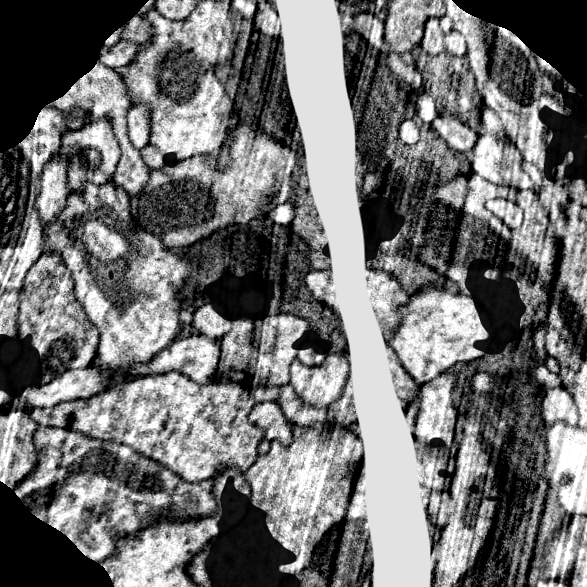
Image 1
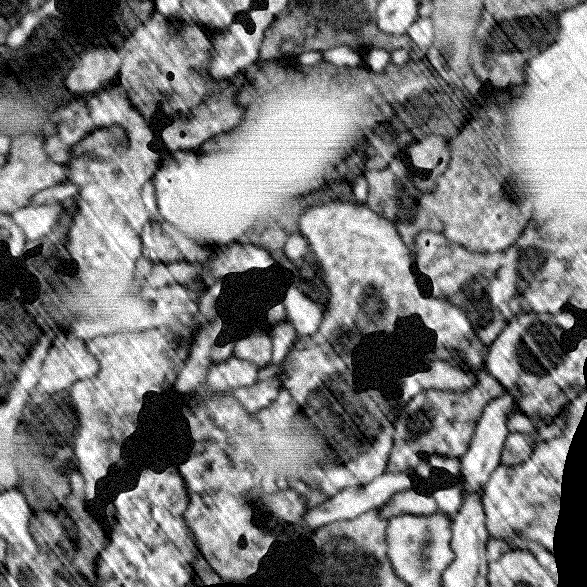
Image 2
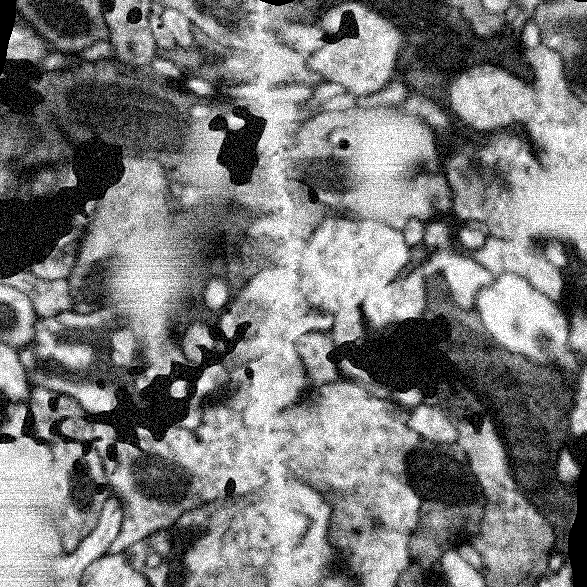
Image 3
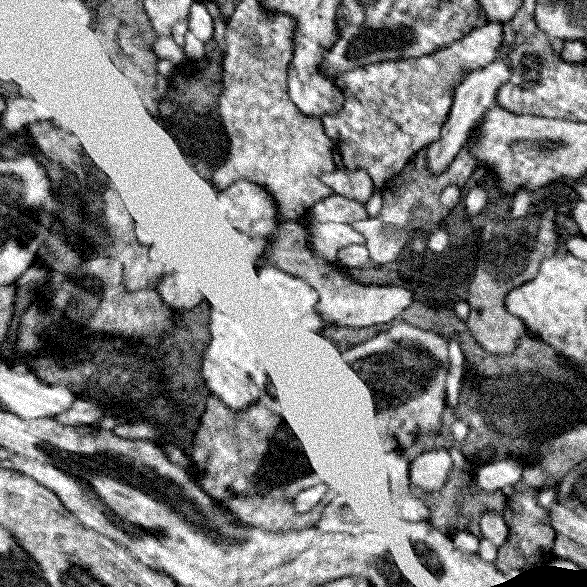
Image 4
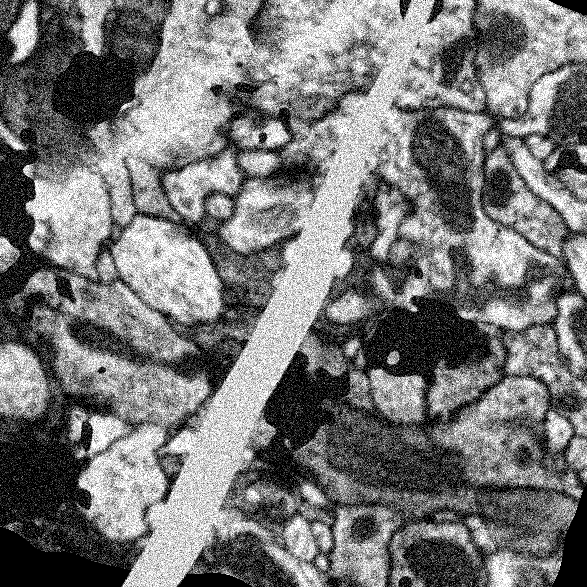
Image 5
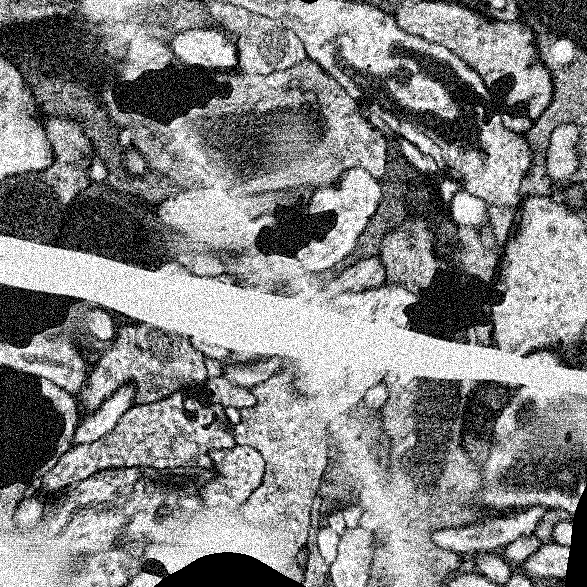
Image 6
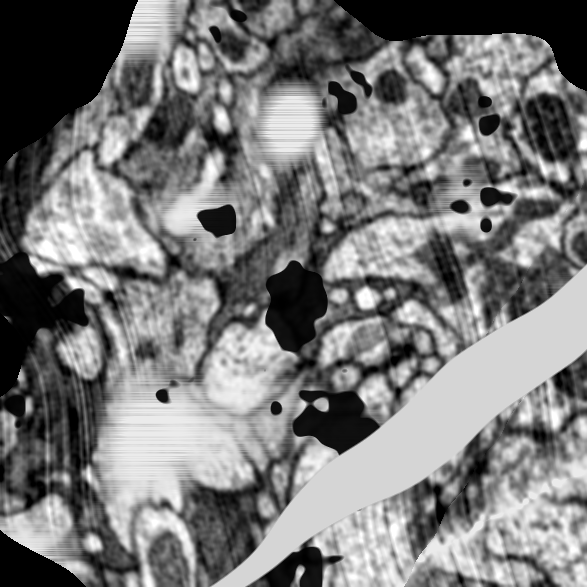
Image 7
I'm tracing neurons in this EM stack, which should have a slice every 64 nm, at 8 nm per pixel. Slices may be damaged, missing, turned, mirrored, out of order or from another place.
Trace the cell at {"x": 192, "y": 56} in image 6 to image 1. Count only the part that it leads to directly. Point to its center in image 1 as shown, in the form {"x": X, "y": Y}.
{"x": 460, "y": 138}

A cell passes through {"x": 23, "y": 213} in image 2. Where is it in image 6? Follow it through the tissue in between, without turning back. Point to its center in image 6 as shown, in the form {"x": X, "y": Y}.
{"x": 447, "y": 190}

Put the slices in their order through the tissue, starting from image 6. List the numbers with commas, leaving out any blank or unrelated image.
6, 4, 1, 3, 5, 7, 2

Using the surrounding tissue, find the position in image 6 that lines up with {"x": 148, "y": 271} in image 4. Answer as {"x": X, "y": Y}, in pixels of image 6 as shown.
{"x": 385, "y": 307}

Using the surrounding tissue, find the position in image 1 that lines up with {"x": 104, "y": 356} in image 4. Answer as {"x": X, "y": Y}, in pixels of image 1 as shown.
{"x": 510, "y": 434}

